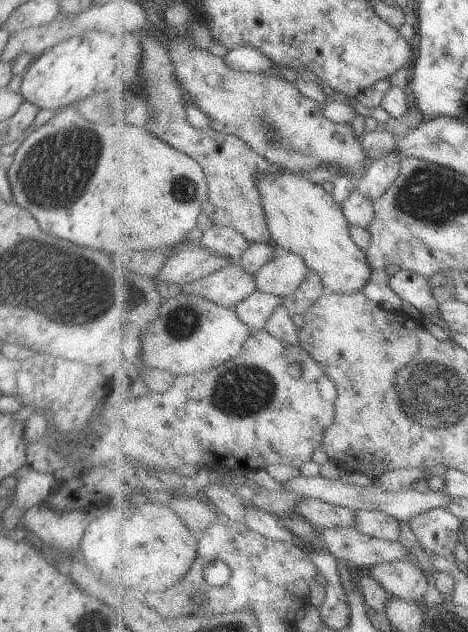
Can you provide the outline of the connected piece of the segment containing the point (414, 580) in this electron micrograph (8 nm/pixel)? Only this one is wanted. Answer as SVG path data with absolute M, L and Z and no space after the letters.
M406 559L378 564L369 573L392 595L412 603L423 604L424 597L430 591L428 577Z

